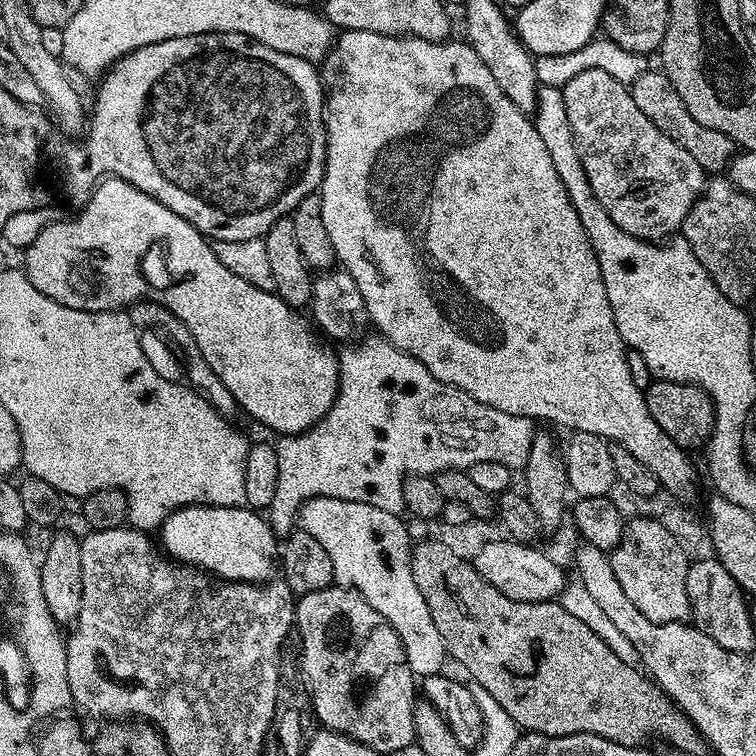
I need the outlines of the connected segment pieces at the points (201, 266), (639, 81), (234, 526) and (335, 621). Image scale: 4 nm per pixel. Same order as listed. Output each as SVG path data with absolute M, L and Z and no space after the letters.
M109 175L107 178L101 179L92 188L87 204L79 209L78 214L80 216L74 217L73 220L57 219L46 225L42 234L38 234L38 238L34 238L34 242L30 242L30 246L23 249L22 271L30 278L34 290L46 294L46 298L50 298L62 306L70 306L74 310L86 310L87 312L115 312L127 309L133 304L139 304L142 300L153 300L156 304L166 306L166 310L170 310L178 318L182 318L182 322L186 322L186 330L190 330L190 334L194 334L194 342L198 342L198 350L202 350L202 358L206 358L210 370L214 370L214 374L218 374L222 386L226 386L226 390L230 390L230 394L236 400L236 407L241 413L244 411L246 415L253 416L258 423L265 424L270 431L276 432L275 434L280 436L296 436L299 432L305 432L307 428L314 427L326 415L338 394L340 357L335 351L331 352L326 345L320 344L321 337L319 335L312 336L314 328L307 315L291 308L282 297L276 295L275 291L262 290L257 284L246 282L246 278L234 274L234 270L227 268L214 254L212 244L207 236L201 234L190 222L178 218L178 214L174 214L174 210L162 206L162 202L150 198L150 194L136 189L130 182L122 181L117 176Z
M663 70L644 72L630 85L630 91L638 110L642 110L642 114L646 114L646 118L650 118L650 122L654 122L658 130L662 130L662 134L674 138L674 142L678 142L682 150L687 150L694 157L694 162L704 168L705 173L723 173L733 156L737 155L738 145L726 138L722 130L710 130L710 126L702 126L702 122L698 122L698 118L694 118L690 110L686 110L686 102L678 98L678 90L674 90L670 78Z
M192 504L189 508L178 508L175 512L171 512L163 524L158 529L160 535L159 543L162 545L163 551L167 553L171 559L189 565L194 568L201 569L221 580L237 580L243 584L259 584L273 575L272 567L275 569L278 564L278 537L272 532L272 528L268 525L267 519L259 511L253 510L247 506L238 508L227 508L226 506L206 506L205 504Z
M333 586L314 590L314 594L306 594L299 597L296 602L296 618L294 621L295 635L300 635L300 660L298 659L298 668L302 673L303 683L306 685L310 697L310 708L321 720L325 729L333 732L341 732L343 736L348 736L351 740L358 741L359 744L370 746L377 754L391 754L394 750L402 750L410 746L416 739L414 730L414 710L418 703L418 684L414 679L411 666L408 664L407 654L404 653L404 646L400 641L398 633L392 628L390 622L386 620L377 610L374 610L370 603L362 594L350 587Z

